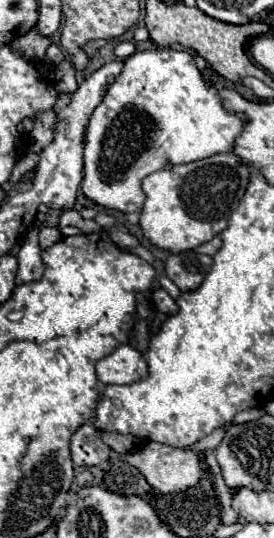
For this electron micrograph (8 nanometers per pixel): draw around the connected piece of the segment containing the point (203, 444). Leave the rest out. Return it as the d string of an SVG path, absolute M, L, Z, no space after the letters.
M217 428L211 434L207 435L205 438L197 442L197 444L194 444L190 447L185 447L183 449L193 450L196 453L203 452L207 449L215 451L221 443L221 440L223 439L226 431L226 428Z

